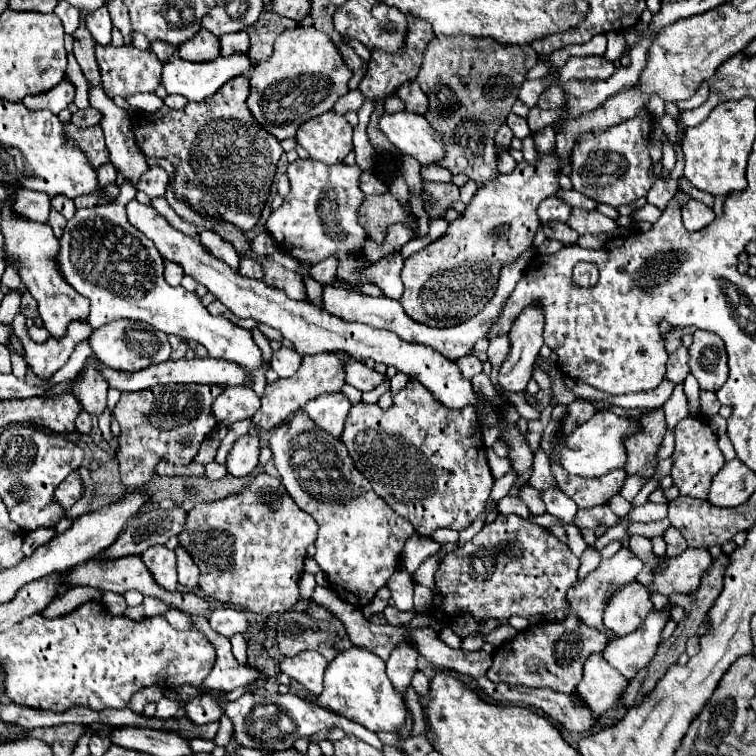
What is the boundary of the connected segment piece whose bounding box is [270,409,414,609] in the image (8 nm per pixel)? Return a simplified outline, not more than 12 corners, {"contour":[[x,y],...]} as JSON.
{"contour":[[304,409],[272,431],[286,491],[314,559],[362,609],[412,523]]}

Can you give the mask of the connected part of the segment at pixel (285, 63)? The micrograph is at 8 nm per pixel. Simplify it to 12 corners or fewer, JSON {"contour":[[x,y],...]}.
{"contour":[[314,27],[286,29],[250,73],[276,139],[330,111],[352,71]]}

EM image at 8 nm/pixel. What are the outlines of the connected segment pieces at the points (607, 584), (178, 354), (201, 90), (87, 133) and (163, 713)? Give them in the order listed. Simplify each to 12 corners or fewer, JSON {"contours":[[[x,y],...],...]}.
{"contours":[[[622,547],[568,591],[570,611],[616,639],[602,621],[612,589],[634,581],[644,561]],[[168,335],[172,345],[172,359],[186,355],[186,341],[176,335]],[[248,55],[162,63],[160,85],[170,95],[202,101],[226,81],[246,75]],[[64,123],[68,139],[84,151],[92,169],[110,163],[100,123]],[[160,699],[156,717],[174,717],[180,701]]]}

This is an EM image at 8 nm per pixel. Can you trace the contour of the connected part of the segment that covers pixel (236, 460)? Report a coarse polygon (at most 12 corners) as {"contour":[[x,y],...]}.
{"contour":[[242,435],[228,453],[226,467],[246,477],[258,467],[258,435]]}

